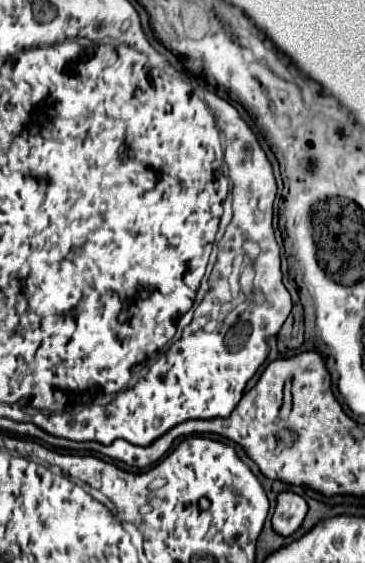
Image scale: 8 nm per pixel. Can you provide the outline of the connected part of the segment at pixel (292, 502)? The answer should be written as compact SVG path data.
M283 491L277 497L277 505L273 513L273 529L279 535L287 537L299 529L305 515L307 515L305 499L293 491Z

